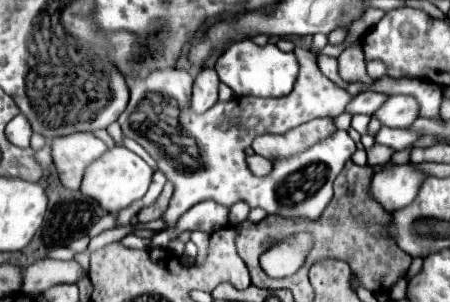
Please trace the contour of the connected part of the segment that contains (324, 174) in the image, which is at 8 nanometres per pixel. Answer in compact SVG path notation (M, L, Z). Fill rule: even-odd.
M295 48L295 54L301 70L293 91L287 96L233 97L229 102L217 102L201 116L189 108L193 78L185 70L155 70L145 80L127 80L131 100L119 116L119 124L125 136L137 140L157 160L159 170L175 186L171 204L163 214L167 226L173 226L183 212L203 200L215 200L227 208L241 200L247 202L249 208L263 208L267 214L317 220L333 198L333 182L345 162L352 159L357 165L367 164L366 151L357 149L355 152L355 144L347 131L337 130L327 140L317 142L297 156L271 160L273 170L263 178L253 176L247 170L245 149L251 146L255 136L283 134L315 118L339 116L351 100L351 94L335 86L319 72L317 58L313 54L309 62L309 50Z

